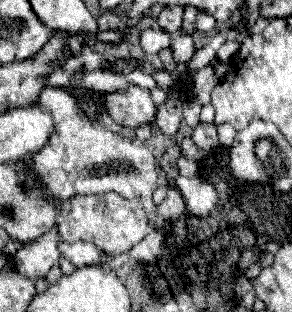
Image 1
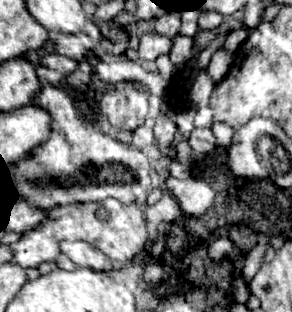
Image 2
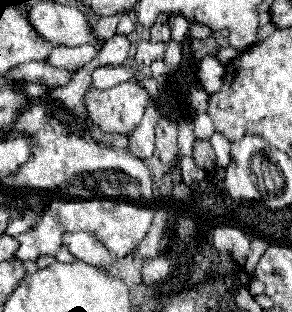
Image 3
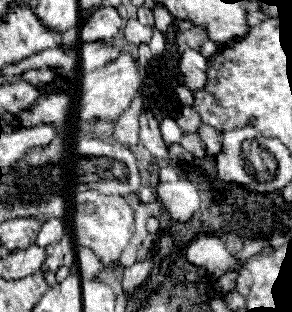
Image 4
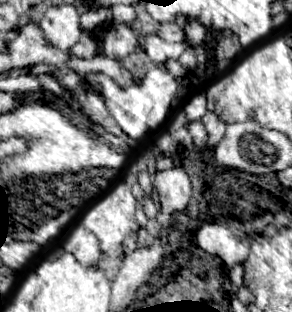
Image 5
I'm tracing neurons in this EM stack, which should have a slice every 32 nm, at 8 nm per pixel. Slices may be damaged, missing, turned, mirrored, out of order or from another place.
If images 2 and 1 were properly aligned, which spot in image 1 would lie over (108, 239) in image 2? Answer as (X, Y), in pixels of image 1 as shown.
(105, 233)

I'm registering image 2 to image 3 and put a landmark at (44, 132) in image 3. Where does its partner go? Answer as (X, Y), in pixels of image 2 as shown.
(56, 114)

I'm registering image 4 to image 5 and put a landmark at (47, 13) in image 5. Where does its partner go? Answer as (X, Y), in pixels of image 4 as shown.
(41, 1)

